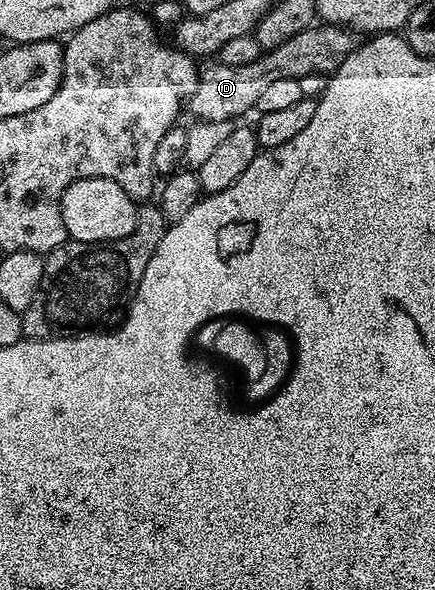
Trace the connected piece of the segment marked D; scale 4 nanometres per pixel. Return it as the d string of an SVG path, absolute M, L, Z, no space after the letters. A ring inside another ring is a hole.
M338 24L312 26L301 30L301 34L293 34L289 42L281 42L281 46L266 49L255 61L248 65L231 66L220 62L211 62L199 73L197 88L189 101L189 112L195 115L196 121L231 122L234 116L243 116L254 109L255 96L269 86L269 82L277 82L277 78L293 78L300 80L305 74L321 74L327 76L335 72L349 54L359 47L360 37L350 28Z

